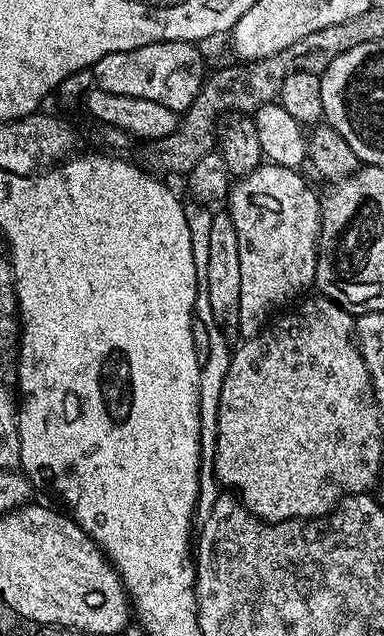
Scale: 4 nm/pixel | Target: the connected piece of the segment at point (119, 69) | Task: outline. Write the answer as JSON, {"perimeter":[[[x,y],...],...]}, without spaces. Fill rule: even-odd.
{"perimeter":[[[167,40],[150,46],[138,46],[138,50],[126,50],[106,54],[90,71],[95,87],[110,94],[126,94],[130,98],[146,98],[158,102],[177,114],[187,113],[198,98],[204,85],[204,56],[195,43],[186,40]]]}

